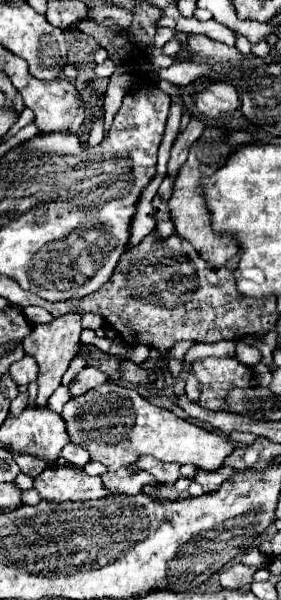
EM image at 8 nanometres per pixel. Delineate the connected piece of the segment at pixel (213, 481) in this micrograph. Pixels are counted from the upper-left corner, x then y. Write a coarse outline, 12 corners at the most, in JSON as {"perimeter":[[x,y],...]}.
{"perimeter":[[233,467],[217,473],[197,469],[193,481],[209,491],[217,491],[225,479],[235,473]]}

